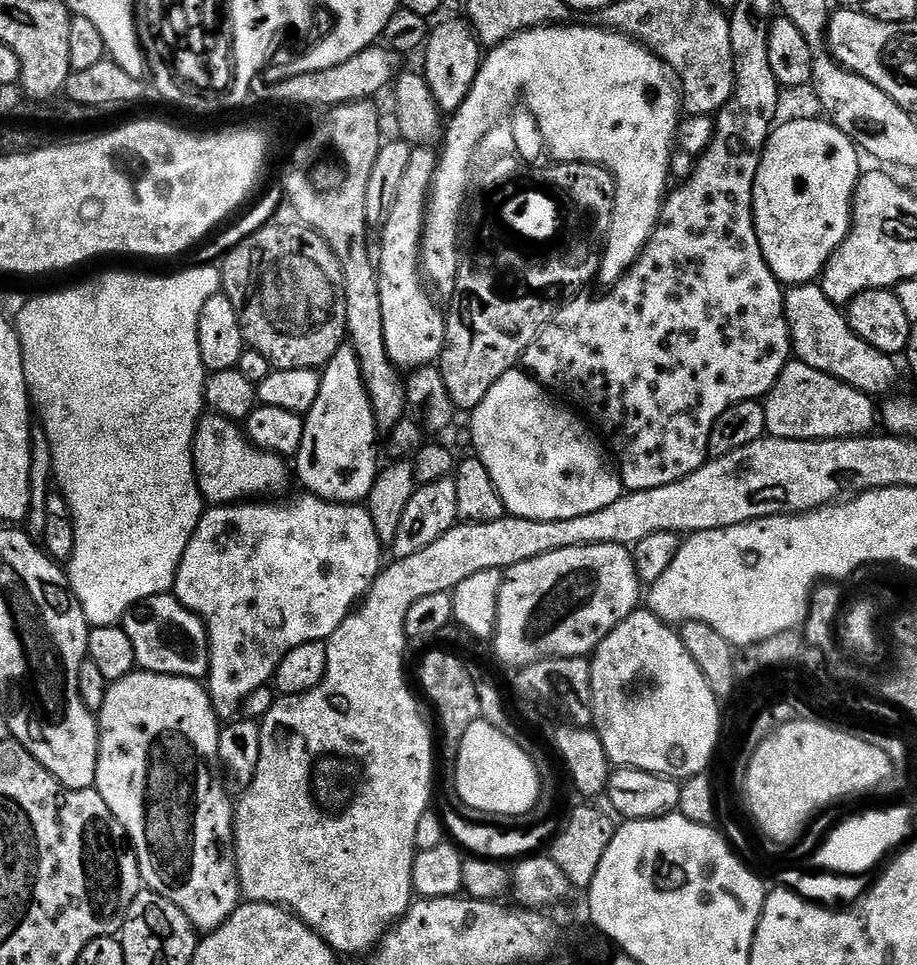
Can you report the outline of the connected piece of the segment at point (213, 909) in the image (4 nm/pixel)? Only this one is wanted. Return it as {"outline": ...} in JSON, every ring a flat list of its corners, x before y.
{"outline":[[143,670,131,672,126,678,109,683,106,702,102,702,98,713,98,727,100,729,100,749,98,750,94,787,102,794,106,806,110,806,113,821,119,827,120,824,124,827,124,832,128,835,133,850,136,851,136,868,140,871,141,878,144,879,143,887,149,892,162,894,162,898,170,901,175,906,177,913,193,929,204,934,213,932,215,928,222,926,222,922,226,922,226,918,230,918,237,904,241,903,242,893,234,851,234,800,228,797,228,792,224,789,225,777,221,772,220,729,222,724,217,717,216,709,212,706,212,697,209,696,207,687,201,681,192,680,188,676,167,676]]}

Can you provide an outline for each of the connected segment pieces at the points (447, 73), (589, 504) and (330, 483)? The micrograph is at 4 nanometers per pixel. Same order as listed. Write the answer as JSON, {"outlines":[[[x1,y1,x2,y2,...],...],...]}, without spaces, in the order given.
{"outlines":[[[461,15,446,16,431,27,424,48,426,58,422,68,438,107,446,114,453,114,460,108,479,72,480,46,476,38,467,30,465,19]],[[513,370,502,374,481,404,470,412,475,459,486,466,505,509,513,516,536,520,574,519,594,514,622,495,620,473,613,465,611,468,607,458,600,453,592,437,593,429,588,429,570,409,555,404,551,398,549,389,527,371]],[[345,342,332,361,323,369,320,378,320,389,314,406,304,416,304,433,302,446,294,457,294,472,309,488,313,497,330,500,337,504,355,504,367,501,368,495,376,485,378,467,376,468,376,434,378,427,369,394,364,388,360,373,360,364,356,359,351,343]]]}

